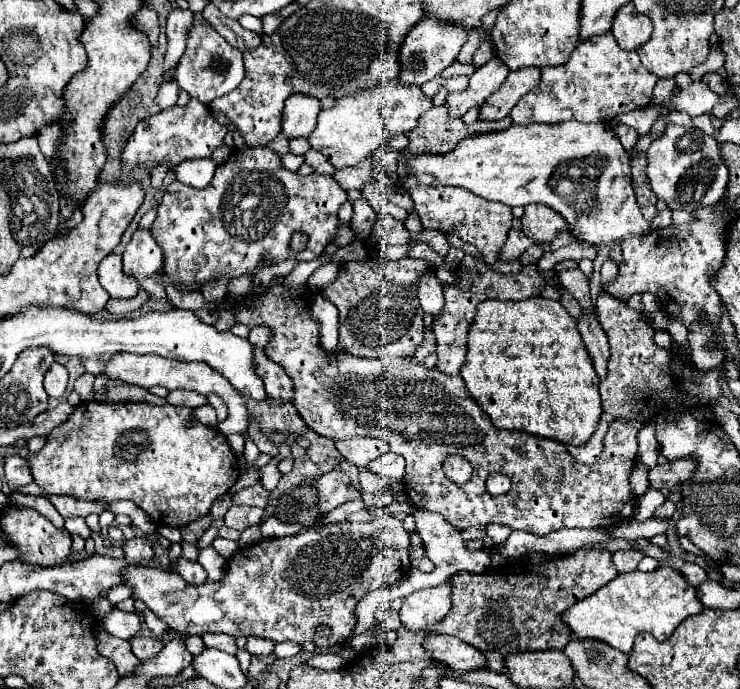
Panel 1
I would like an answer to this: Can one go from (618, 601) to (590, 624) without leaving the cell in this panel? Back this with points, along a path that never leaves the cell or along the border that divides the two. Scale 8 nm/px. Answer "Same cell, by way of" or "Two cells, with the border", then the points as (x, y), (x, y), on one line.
Same cell, by way of (605, 617)

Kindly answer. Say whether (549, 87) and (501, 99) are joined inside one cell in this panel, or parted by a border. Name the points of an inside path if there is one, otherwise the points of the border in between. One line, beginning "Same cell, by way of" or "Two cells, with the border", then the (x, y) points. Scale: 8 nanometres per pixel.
Two cells, with the border (510, 115), (512, 108), (516, 106), (518, 100), (534, 88), (537, 88), (537, 85), (540, 83), (541, 69)

